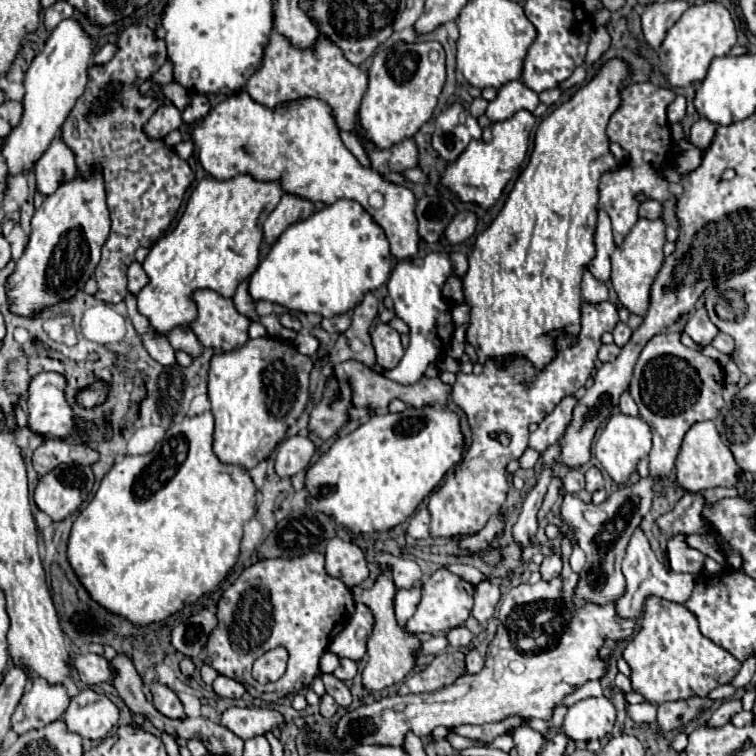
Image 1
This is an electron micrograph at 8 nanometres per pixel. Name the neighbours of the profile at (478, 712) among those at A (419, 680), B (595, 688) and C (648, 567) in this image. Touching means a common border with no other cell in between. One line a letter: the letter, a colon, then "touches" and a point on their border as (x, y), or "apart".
A: touches (409, 693)
B: touches (578, 687)
C: touches (621, 615)

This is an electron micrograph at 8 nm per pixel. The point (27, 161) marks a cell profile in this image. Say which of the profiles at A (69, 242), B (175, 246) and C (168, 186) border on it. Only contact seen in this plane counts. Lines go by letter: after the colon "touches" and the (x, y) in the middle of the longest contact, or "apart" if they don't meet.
A: apart
B: apart
C: touches (77, 99)

